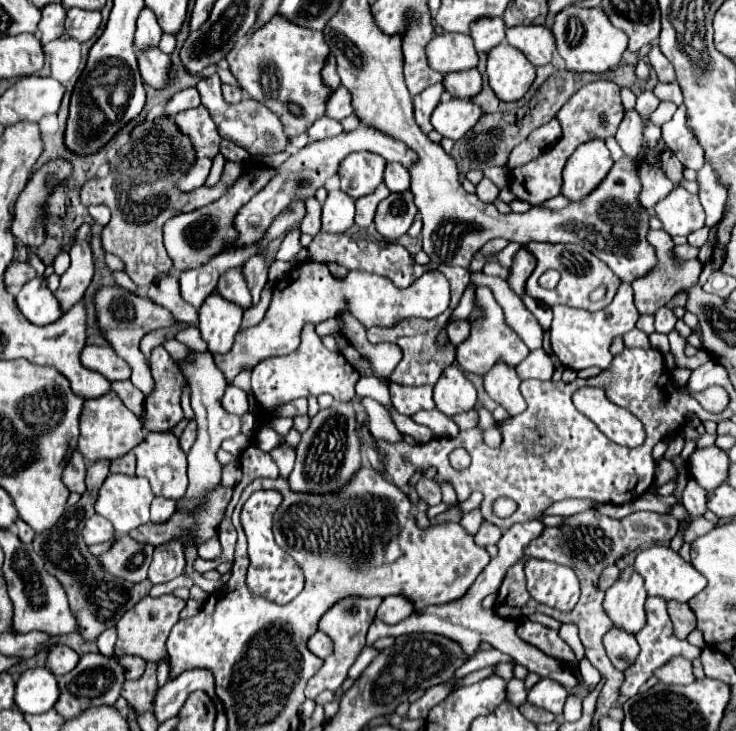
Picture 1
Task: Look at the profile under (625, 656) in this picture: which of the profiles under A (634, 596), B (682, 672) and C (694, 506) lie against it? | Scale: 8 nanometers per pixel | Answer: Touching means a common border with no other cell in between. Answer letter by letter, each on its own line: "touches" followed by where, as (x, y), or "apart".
A: touches (623, 629)
B: apart
C: apart

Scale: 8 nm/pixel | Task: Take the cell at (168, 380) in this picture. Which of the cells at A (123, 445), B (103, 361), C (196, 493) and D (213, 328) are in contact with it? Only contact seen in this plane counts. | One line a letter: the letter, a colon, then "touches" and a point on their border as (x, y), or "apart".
A: touches (142, 425)
B: apart
C: touches (184, 376)
D: apart

